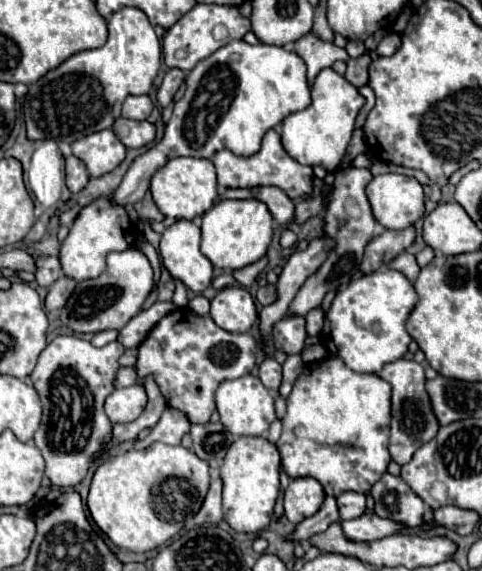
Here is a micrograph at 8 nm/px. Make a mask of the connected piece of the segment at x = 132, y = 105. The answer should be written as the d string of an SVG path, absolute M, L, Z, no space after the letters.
M128 96L122 106L122 116L132 120L146 120L152 112L152 100L148 96Z

